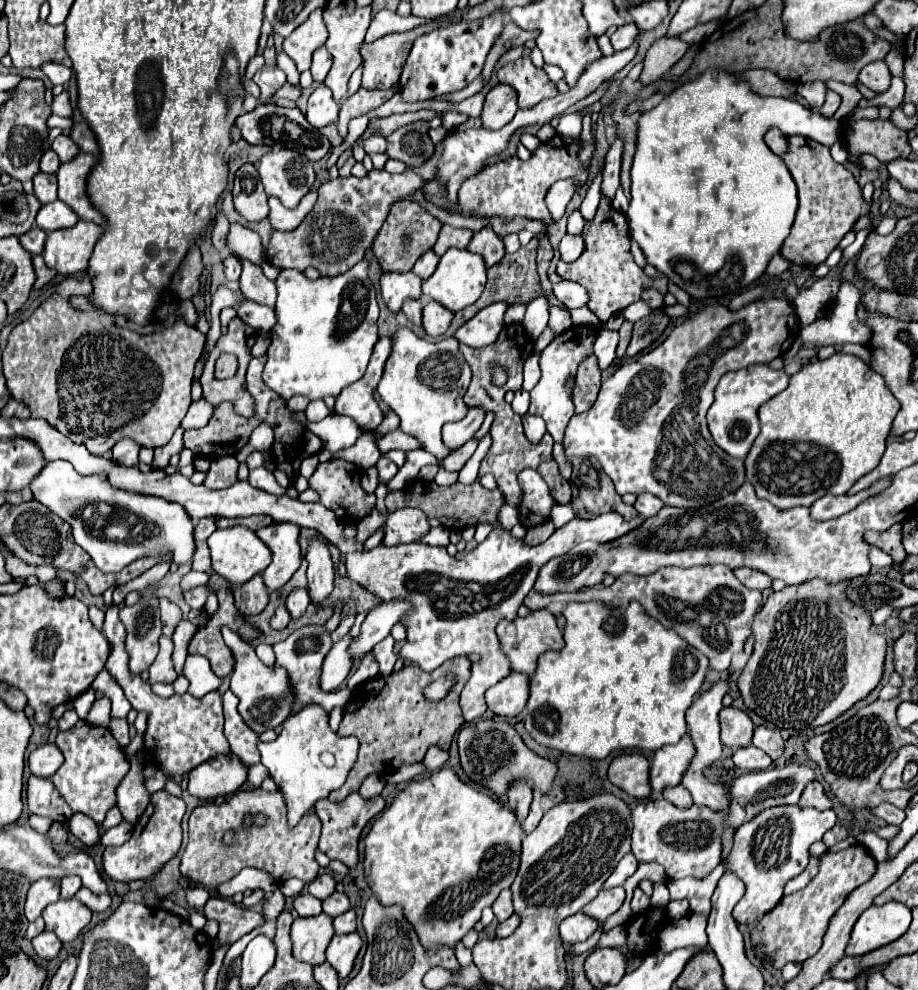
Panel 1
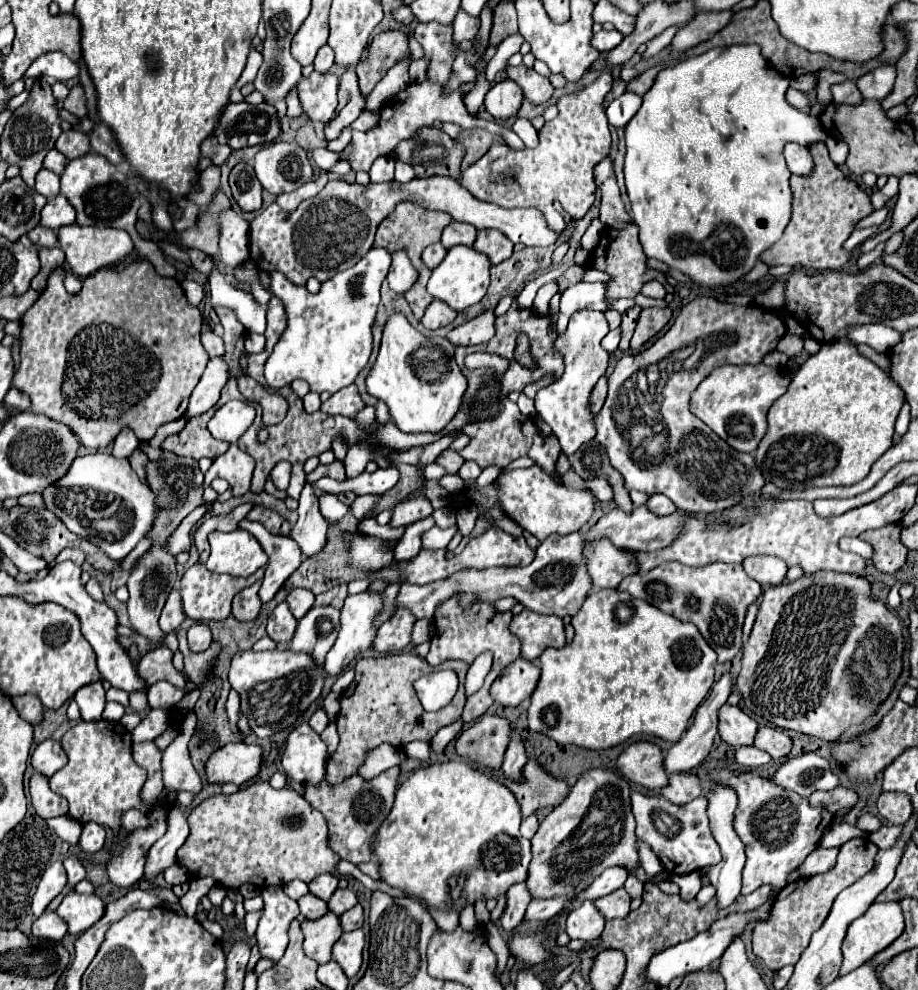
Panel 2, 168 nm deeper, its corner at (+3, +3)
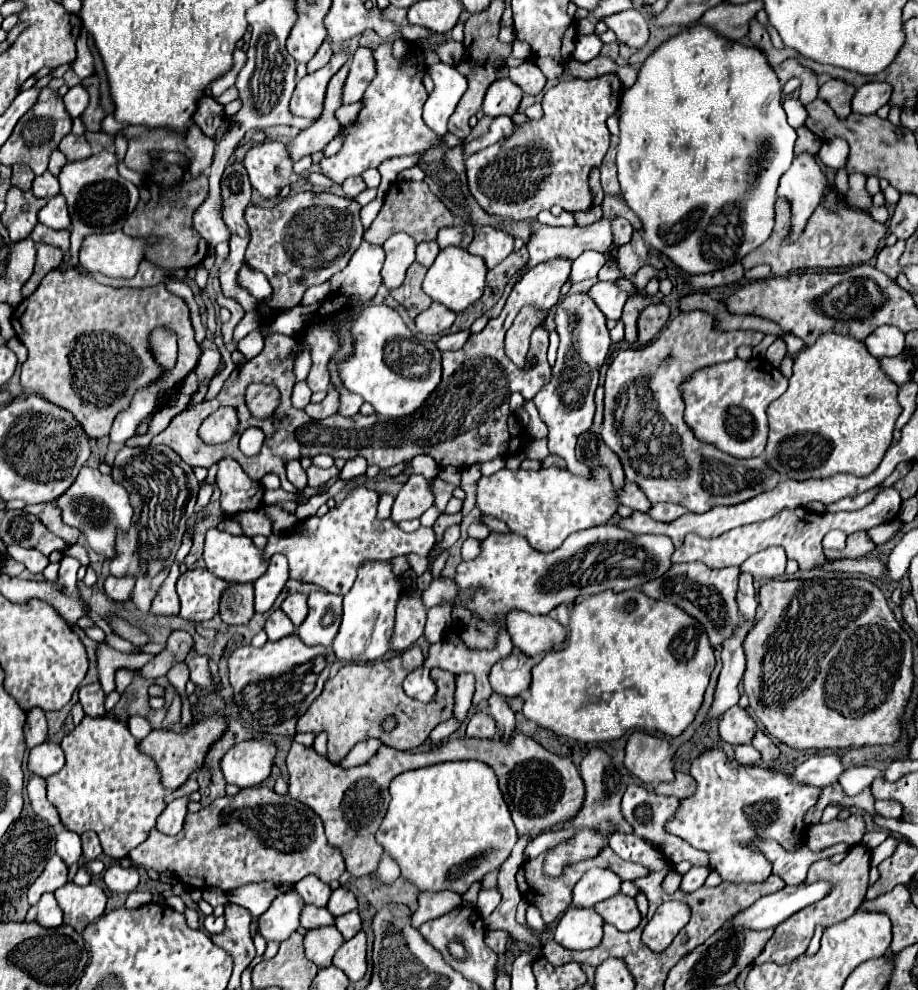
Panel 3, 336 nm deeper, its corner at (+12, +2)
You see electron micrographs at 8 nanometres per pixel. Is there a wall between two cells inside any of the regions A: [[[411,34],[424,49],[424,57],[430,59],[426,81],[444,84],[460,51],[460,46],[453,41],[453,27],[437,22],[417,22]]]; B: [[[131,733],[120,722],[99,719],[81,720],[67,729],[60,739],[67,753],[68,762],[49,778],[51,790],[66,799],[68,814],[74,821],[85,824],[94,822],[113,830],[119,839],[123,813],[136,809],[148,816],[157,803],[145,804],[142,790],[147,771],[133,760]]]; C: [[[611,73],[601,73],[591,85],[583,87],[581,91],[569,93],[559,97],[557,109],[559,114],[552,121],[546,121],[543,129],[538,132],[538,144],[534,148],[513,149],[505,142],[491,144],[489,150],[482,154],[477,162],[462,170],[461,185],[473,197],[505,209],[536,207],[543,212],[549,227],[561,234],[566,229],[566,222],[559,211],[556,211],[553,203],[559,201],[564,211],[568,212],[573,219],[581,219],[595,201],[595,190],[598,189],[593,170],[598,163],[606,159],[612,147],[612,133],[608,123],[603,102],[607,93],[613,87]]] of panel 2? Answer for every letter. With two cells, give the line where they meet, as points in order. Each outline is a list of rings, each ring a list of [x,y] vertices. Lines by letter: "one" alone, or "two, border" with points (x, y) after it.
A: one
B: one
C: one

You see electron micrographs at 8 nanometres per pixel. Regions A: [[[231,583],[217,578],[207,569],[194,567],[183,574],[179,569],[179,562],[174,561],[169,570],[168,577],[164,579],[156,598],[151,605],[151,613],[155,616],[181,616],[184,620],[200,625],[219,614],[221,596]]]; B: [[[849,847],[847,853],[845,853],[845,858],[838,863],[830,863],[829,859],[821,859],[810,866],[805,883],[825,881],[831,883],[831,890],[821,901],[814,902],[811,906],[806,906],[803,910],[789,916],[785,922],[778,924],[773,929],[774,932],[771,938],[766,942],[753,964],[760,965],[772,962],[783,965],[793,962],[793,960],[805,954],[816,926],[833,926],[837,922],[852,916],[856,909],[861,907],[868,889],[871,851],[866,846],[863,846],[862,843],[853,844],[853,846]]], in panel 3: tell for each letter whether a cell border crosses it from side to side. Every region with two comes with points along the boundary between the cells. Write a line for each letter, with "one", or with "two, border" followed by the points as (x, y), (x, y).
A: two, border (181, 575), (175, 583), (180, 605), (179, 613)
B: one

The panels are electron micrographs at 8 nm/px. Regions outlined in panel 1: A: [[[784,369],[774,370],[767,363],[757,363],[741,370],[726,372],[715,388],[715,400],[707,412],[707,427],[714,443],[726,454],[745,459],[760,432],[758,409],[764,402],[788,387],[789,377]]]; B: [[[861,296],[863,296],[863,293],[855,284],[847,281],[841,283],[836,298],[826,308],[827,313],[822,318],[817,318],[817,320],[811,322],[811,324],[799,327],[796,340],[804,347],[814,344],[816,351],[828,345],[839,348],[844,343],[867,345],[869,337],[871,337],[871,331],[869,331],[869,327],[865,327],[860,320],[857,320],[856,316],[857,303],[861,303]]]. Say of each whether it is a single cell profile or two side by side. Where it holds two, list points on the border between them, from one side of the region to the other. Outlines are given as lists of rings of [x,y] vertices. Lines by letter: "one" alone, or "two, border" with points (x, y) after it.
A: one
B: one

